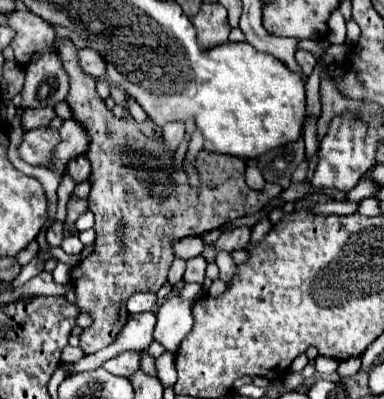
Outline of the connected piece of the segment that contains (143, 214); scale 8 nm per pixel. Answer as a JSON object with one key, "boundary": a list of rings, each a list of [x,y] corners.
{"boundary":[[[62,45],[58,49],[58,53],[60,53],[62,67],[70,77],[70,91],[64,101],[72,109],[74,121],[78,125],[82,125],[90,137],[90,145],[86,151],[86,157],[92,165],[92,173],[90,173],[92,187],[90,187],[90,195],[88,195],[88,209],[96,217],[96,223],[94,223],[96,243],[94,243],[94,251],[86,259],[82,259],[76,267],[72,267],[72,271],[70,271],[70,283],[76,289],[78,309],[80,309],[80,313],[86,313],[92,317],[90,327],[86,327],[80,335],[80,347],[84,349],[86,355],[90,355],[90,353],[96,353],[96,351],[108,347],[116,339],[116,335],[120,333],[120,329],[124,327],[124,323],[128,319],[128,311],[126,311],[124,303],[128,301],[130,295],[134,295],[136,291],[142,291],[142,289],[144,291],[152,289],[156,293],[166,283],[168,269],[174,261],[174,253],[172,253],[172,245],[170,245],[174,239],[190,237],[190,235],[200,237],[238,217],[256,215],[268,203],[268,199],[278,195],[278,185],[266,183],[266,187],[262,191],[254,191],[246,185],[246,179],[244,179],[244,171],[246,171],[244,159],[200,151],[200,175],[202,175],[204,189],[202,189],[202,193],[194,191],[188,185],[188,179],[186,179],[182,167],[174,169],[174,159],[166,155],[166,149],[164,149],[162,137],[160,137],[160,129],[150,119],[146,123],[136,123],[134,119],[118,121],[112,115],[112,111],[106,109],[104,101],[98,97],[94,77],[86,75],[80,69],[76,47]]]}

